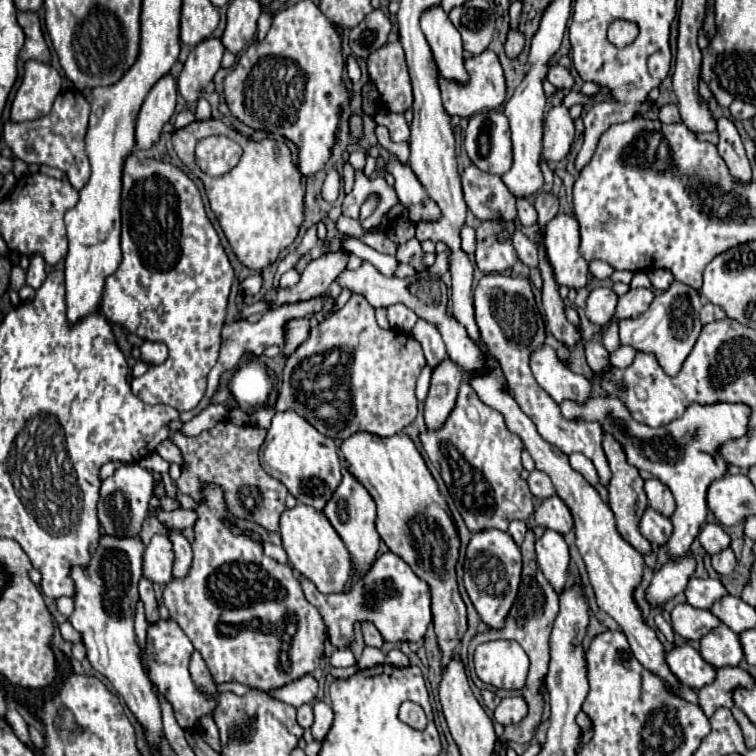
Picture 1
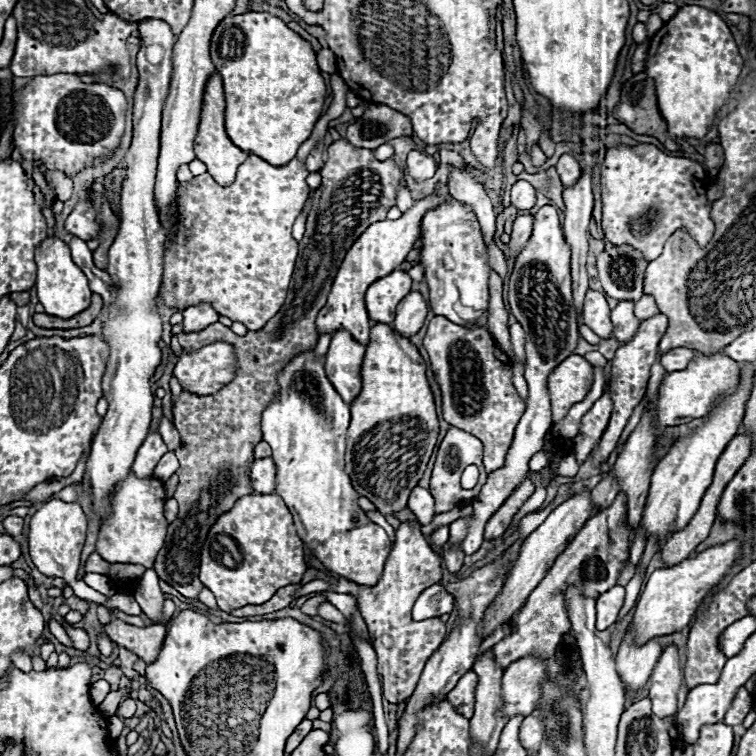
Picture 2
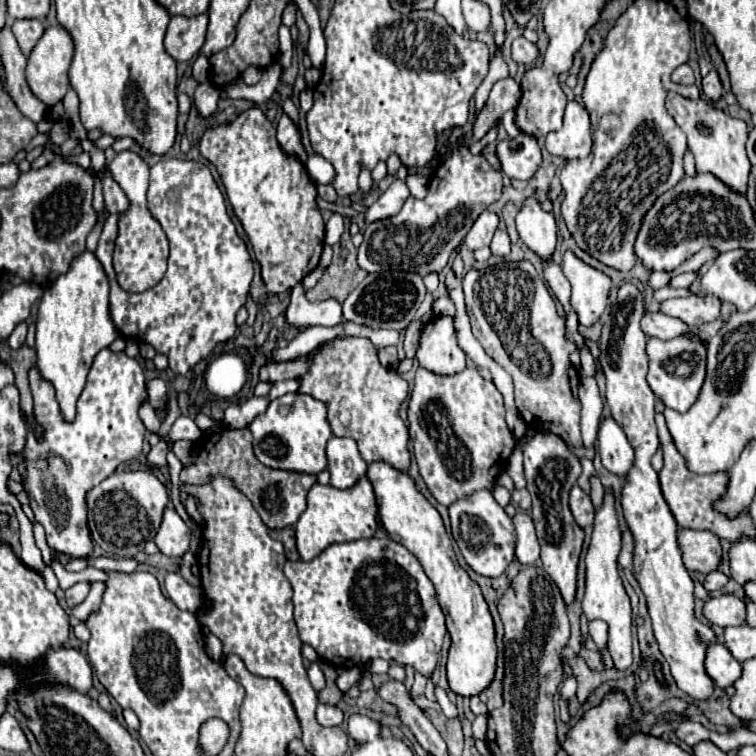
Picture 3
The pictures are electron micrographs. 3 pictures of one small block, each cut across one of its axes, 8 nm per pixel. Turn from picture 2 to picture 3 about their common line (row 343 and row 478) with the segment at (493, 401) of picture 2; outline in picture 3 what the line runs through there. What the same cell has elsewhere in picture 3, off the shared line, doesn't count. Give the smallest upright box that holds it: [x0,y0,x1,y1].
[408,366,516,506]

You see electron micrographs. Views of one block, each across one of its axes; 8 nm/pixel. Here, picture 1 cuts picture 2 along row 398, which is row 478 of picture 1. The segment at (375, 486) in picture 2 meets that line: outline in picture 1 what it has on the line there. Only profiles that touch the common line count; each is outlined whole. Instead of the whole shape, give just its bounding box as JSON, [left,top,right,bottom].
[340,432,466,666]

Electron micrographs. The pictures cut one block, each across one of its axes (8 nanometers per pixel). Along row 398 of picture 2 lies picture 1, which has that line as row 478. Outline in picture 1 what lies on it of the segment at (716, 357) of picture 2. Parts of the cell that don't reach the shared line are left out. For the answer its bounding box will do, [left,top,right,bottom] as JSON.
[560,396,750,560]

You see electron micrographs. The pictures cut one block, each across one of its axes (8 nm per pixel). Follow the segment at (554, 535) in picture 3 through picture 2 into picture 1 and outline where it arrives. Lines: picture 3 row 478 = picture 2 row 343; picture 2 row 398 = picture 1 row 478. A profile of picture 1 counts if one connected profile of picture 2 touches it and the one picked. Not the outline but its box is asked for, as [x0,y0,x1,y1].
[528,470,556,498]

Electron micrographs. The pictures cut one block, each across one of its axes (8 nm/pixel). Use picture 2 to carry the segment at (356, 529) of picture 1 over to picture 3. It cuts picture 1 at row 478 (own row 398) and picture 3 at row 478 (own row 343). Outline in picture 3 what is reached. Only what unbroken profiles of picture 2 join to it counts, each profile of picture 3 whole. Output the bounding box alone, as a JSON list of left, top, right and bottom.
[326,436,366,488]

